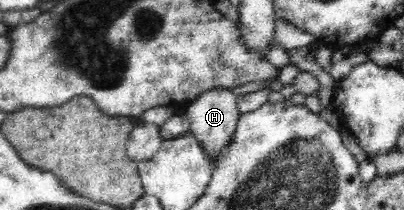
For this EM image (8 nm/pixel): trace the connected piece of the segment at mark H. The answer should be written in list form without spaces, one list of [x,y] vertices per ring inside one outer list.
[[[214,88],[207,92],[202,92],[193,102],[190,102],[185,115],[189,119],[189,132],[196,137],[196,140],[204,148],[204,152],[209,156],[209,160],[216,161],[224,153],[224,148],[232,145],[232,137],[236,135],[237,121],[240,117],[240,111],[236,104],[237,96],[232,90],[226,88]]]

